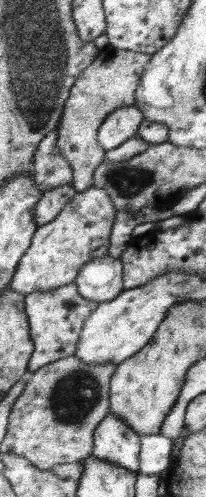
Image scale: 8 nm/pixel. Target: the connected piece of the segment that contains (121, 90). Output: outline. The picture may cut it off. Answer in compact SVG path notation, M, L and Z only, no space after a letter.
M107 48L100 51L100 56L81 72L73 84L58 124L57 147L61 156L71 165L72 185L77 192L83 192L92 186L95 168L104 161L105 150L97 142L99 126L117 108L135 106L135 91L149 60L149 54Z

